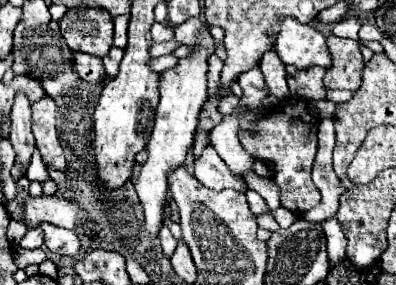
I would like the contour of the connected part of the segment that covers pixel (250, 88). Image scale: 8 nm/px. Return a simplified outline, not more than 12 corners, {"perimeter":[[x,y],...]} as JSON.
{"perimeter":[[260,68],[244,72],[238,80],[248,108],[260,108],[266,82]]}

